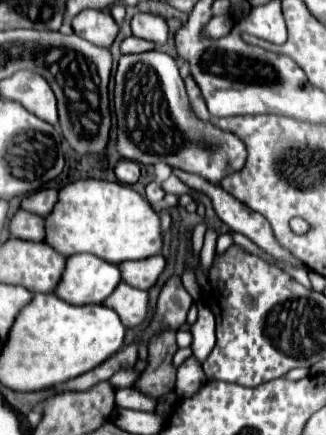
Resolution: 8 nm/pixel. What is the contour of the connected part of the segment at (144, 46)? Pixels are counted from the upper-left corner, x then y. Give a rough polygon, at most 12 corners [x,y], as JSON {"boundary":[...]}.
{"boundary":[[130,36],[120,44],[122,54],[154,50],[150,40]]}

